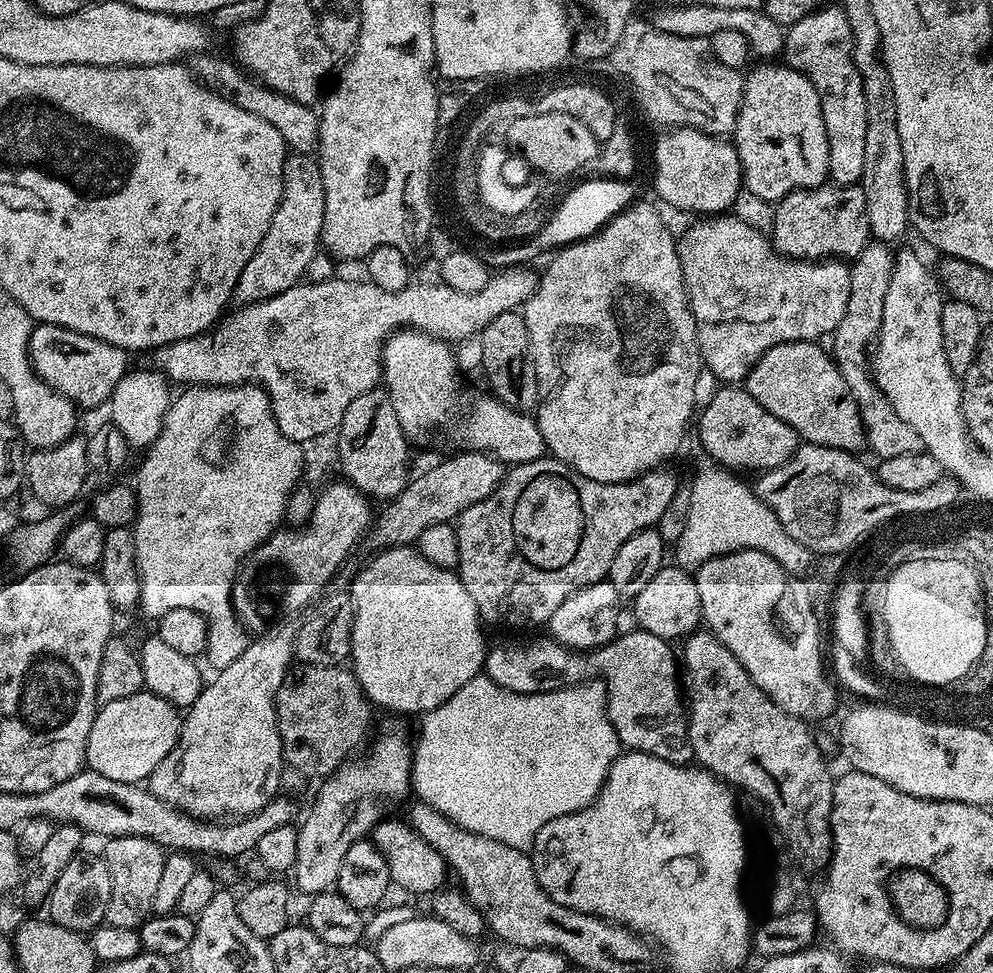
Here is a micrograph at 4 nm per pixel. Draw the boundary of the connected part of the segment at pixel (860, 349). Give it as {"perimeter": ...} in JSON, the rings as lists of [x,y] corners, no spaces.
{"perimeter":[[[869,242],[862,254],[851,261],[850,302],[846,302],[842,322],[838,322],[836,331],[830,336],[830,355],[835,360],[842,378],[846,378],[850,394],[854,394],[854,402],[860,411],[864,433],[868,439],[867,447],[873,448],[880,460],[898,458],[898,454],[914,454],[924,447],[917,432],[907,422],[902,422],[898,414],[894,414],[894,406],[886,402],[886,394],[882,394],[882,390],[870,375],[870,349],[880,334],[882,310],[886,310],[886,293],[890,290],[890,278],[895,265],[893,249],[876,242]]]}

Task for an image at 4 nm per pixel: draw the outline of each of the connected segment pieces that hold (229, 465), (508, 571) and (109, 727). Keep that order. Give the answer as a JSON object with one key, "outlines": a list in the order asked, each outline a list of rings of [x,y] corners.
{"outlines":[[[[227,384],[225,388],[213,388],[211,386],[188,386],[184,392],[173,399],[168,407],[168,413],[164,419],[164,428],[158,434],[158,438],[143,453],[144,461],[140,464],[140,473],[134,479],[136,489],[136,564],[140,568],[140,602],[139,607],[151,618],[158,618],[170,610],[194,610],[199,616],[204,617],[204,623],[208,626],[208,646],[206,657],[213,664],[213,669],[219,670],[230,666],[246,650],[250,643],[249,633],[246,631],[240,619],[236,617],[236,611],[232,608],[232,584],[238,579],[240,565],[248,553],[263,544],[273,532],[281,527],[288,496],[301,483],[303,466],[303,450],[295,440],[286,438],[282,430],[278,430],[278,422],[272,413],[272,407],[268,401],[268,395],[263,388],[254,384]]],[[[555,458],[509,467],[504,479],[486,499],[474,502],[474,506],[454,521],[458,534],[458,575],[470,598],[474,598],[481,621],[485,625],[505,624],[508,628],[547,625],[554,610],[566,598],[605,579],[614,554],[622,550],[622,542],[648,528],[656,528],[666,513],[678,487],[678,479],[668,470],[661,466],[632,480],[611,484],[594,482],[594,478],[578,474],[569,464]]],[[[147,690],[103,705],[90,726],[90,738],[86,742],[84,755],[87,767],[102,774],[102,778],[114,778],[114,782],[140,784],[147,781],[162,758],[174,750],[180,737],[181,719],[181,709]]]]}

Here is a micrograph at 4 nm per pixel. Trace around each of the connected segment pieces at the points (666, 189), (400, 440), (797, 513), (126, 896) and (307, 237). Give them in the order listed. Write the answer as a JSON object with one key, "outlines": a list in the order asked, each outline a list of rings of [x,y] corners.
{"outlines":[[[[672,128],[656,140],[652,160],[656,163],[656,192],[672,208],[696,214],[724,214],[742,193],[744,168],[735,143],[711,136],[697,128]]],[[[375,388],[356,398],[347,407],[336,433],[338,468],[349,483],[378,502],[392,500],[402,492],[410,479],[410,442],[399,425],[398,414],[385,390]]],[[[803,443],[781,468],[763,473],[754,484],[754,491],[756,497],[780,517],[790,536],[818,556],[843,555],[857,547],[860,538],[865,539],[899,517],[938,512],[959,501],[957,481],[942,478],[923,490],[894,490],[859,460],[850,452]]],[[[113,836],[105,844],[108,845],[102,849],[102,855],[110,870],[112,887],[112,901],[104,915],[105,921],[119,928],[139,929],[153,915],[154,893],[162,875],[165,849],[145,836]]],[[[292,152],[284,161],[284,185],[282,186],[282,198],[278,210],[274,210],[274,218],[270,222],[270,230],[266,230],[266,238],[258,246],[254,258],[246,262],[246,270],[236,283],[234,300],[237,305],[247,306],[257,304],[259,300],[269,300],[286,290],[290,290],[296,284],[305,279],[304,271],[312,264],[316,256],[316,248],[321,247],[320,231],[322,230],[322,218],[326,210],[326,190],[322,186],[322,170],[317,157],[302,152]]]]}

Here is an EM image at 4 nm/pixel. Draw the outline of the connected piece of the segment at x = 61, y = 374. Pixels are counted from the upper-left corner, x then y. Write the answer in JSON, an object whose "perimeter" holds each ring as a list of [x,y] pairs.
{"perimeter":[[[37,323],[33,327],[28,357],[40,381],[49,384],[55,392],[61,392],[81,409],[107,405],[112,399],[114,386],[118,386],[120,379],[130,370],[130,356],[124,349],[53,324]]]}

